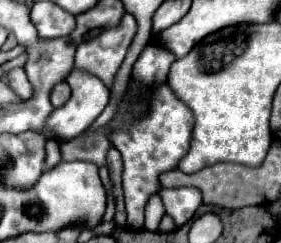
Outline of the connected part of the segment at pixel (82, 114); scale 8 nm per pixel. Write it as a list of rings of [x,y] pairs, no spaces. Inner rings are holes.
[[[73,70],[67,84],[73,88],[69,102],[55,108],[45,120],[45,130],[63,140],[83,134],[109,102],[109,88],[93,74]]]

